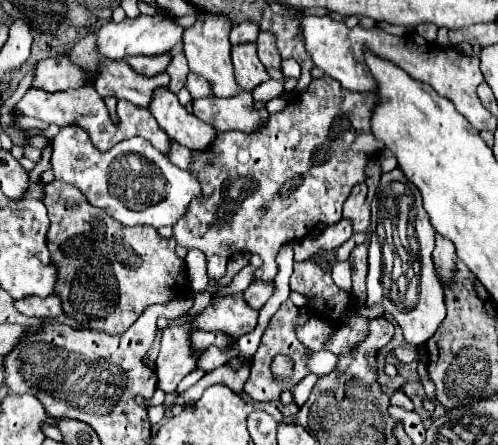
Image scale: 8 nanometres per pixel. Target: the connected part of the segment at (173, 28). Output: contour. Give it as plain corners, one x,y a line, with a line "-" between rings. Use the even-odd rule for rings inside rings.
139,15
137,19
123,19
121,23
105,23
97,31
97,53
103,59
125,59
131,55
161,55
181,45
183,27
173,23
167,15

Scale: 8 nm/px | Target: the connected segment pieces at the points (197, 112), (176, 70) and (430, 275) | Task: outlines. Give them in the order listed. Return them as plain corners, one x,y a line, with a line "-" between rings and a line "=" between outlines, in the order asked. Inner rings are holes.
207,97
207,99
195,99
193,101
193,115
203,119
205,123
213,125
215,119
215,99
=
179,49
173,53
173,59
167,67
167,73
171,77
171,91
173,93
179,93
179,89
185,85
185,79
187,79
187,73
189,73
189,67
187,67
187,59
185,59
185,53
=
395,167
389,173
381,175
381,183
377,187
375,199
371,203
371,235
369,235
369,275
367,275
367,305
381,303
393,319
397,319
397,325
403,329
403,337
409,345
423,345
433,335
435,329
445,319
445,301
443,301
443,289
435,275
431,251
435,247
435,229
427,217
427,211
423,209
419,191
415,185
403,177
403,171

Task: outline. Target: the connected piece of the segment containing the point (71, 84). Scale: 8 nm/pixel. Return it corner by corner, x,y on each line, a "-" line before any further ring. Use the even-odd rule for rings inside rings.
49,57
37,63
33,87
43,91
67,91
87,85
87,73
69,57

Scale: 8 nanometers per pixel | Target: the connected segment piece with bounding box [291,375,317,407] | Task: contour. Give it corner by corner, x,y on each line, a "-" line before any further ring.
307,375
307,377
303,377
293,389
291,389
291,395
293,395
293,403
297,403
299,407
307,401
307,397
309,397
309,393
311,393
311,387
315,385
315,375

